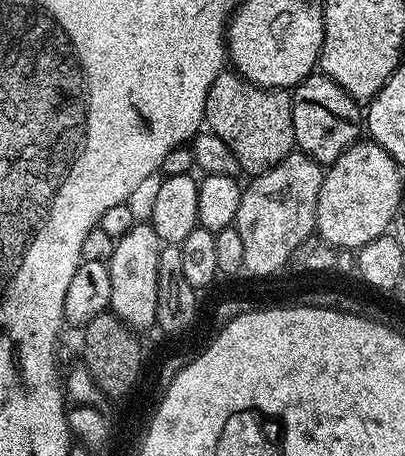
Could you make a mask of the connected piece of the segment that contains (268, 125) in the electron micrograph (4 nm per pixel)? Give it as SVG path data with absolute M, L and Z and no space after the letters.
M236 72L220 74L212 86L210 126L211 122L211 133L229 146L240 161L241 171L249 170L252 176L273 170L297 149L292 94L256 86Z

